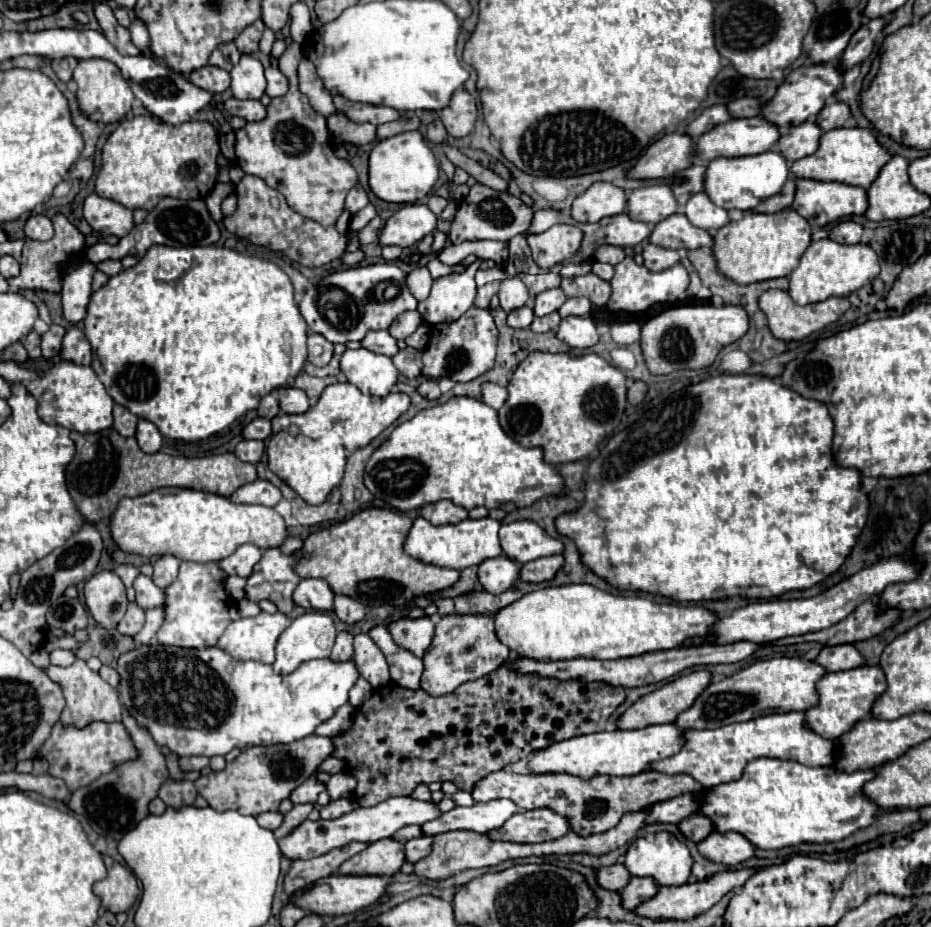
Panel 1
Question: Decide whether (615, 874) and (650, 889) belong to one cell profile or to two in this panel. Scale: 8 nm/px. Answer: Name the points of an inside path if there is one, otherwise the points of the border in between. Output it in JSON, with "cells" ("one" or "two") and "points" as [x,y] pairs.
{"cells":"two","points":[[619,892],[625,887],[625,884],[628,884],[628,881],[631,879],[631,877]]}

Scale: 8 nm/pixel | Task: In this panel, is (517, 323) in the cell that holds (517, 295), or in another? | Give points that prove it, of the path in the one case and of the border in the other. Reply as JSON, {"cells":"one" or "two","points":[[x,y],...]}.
{"cells":"two","points":[[508,313],[510,311],[520,309],[520,307],[524,307],[524,305],[532,303]]}

